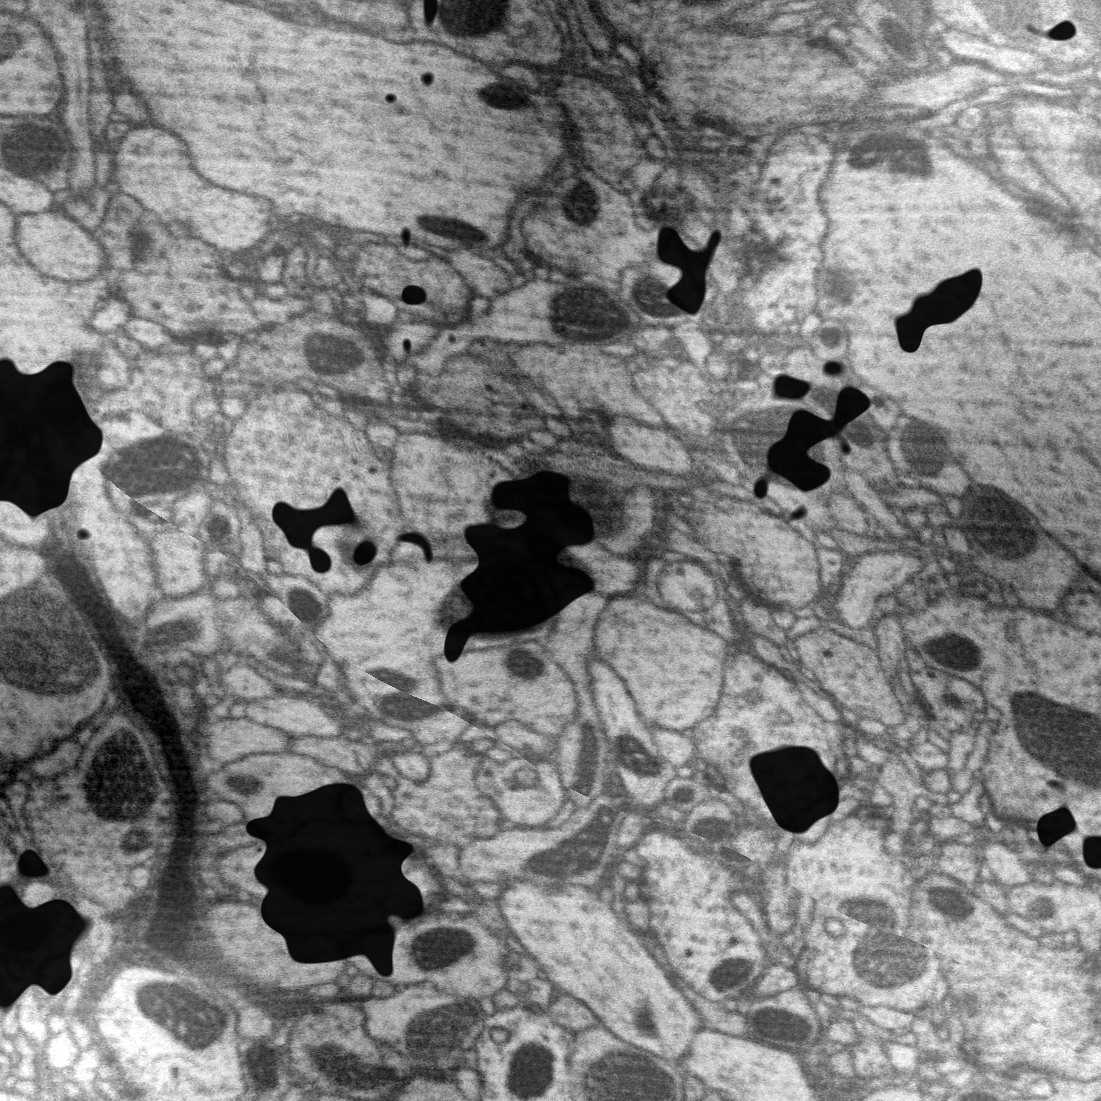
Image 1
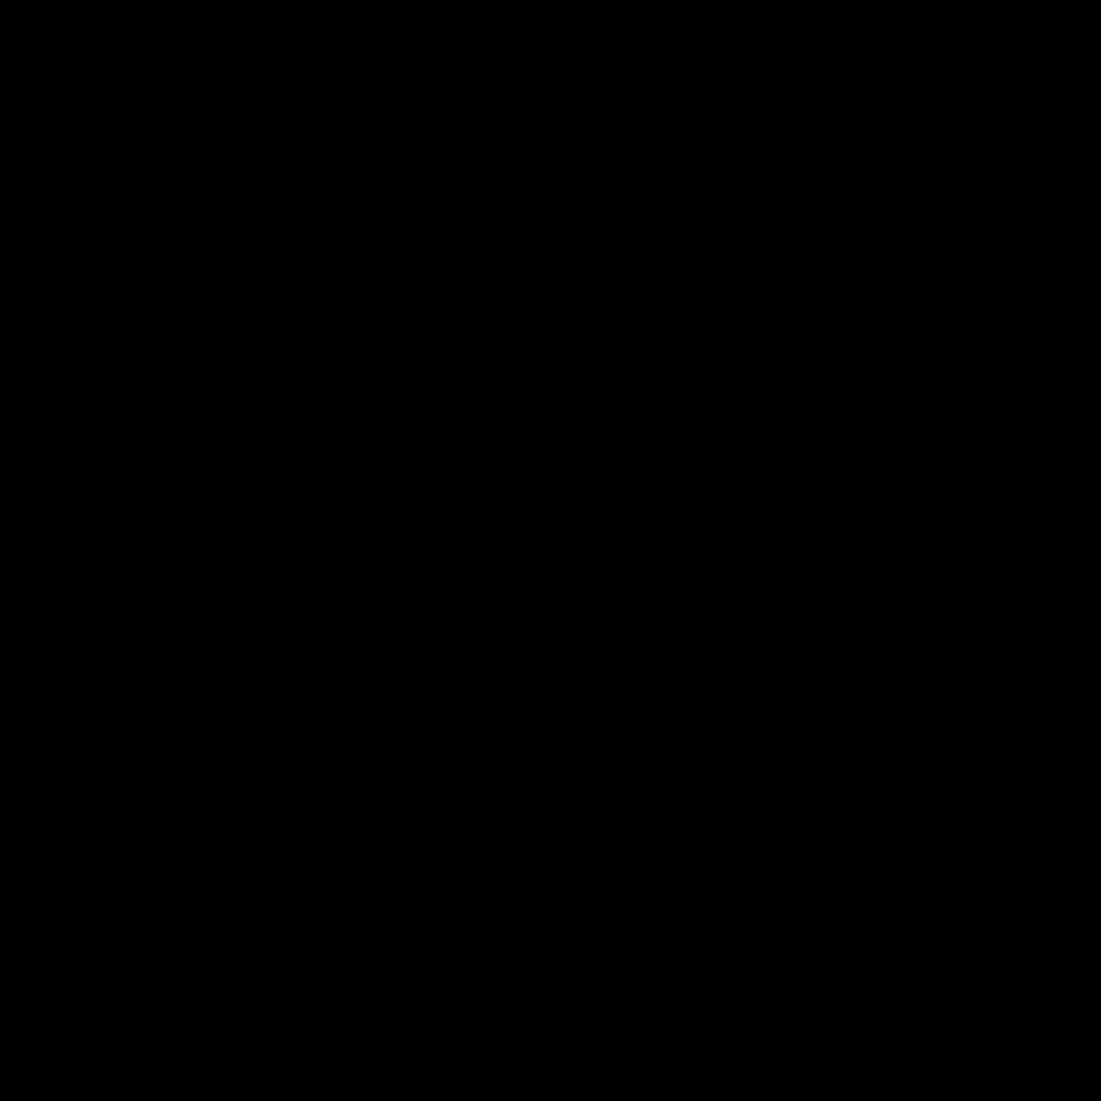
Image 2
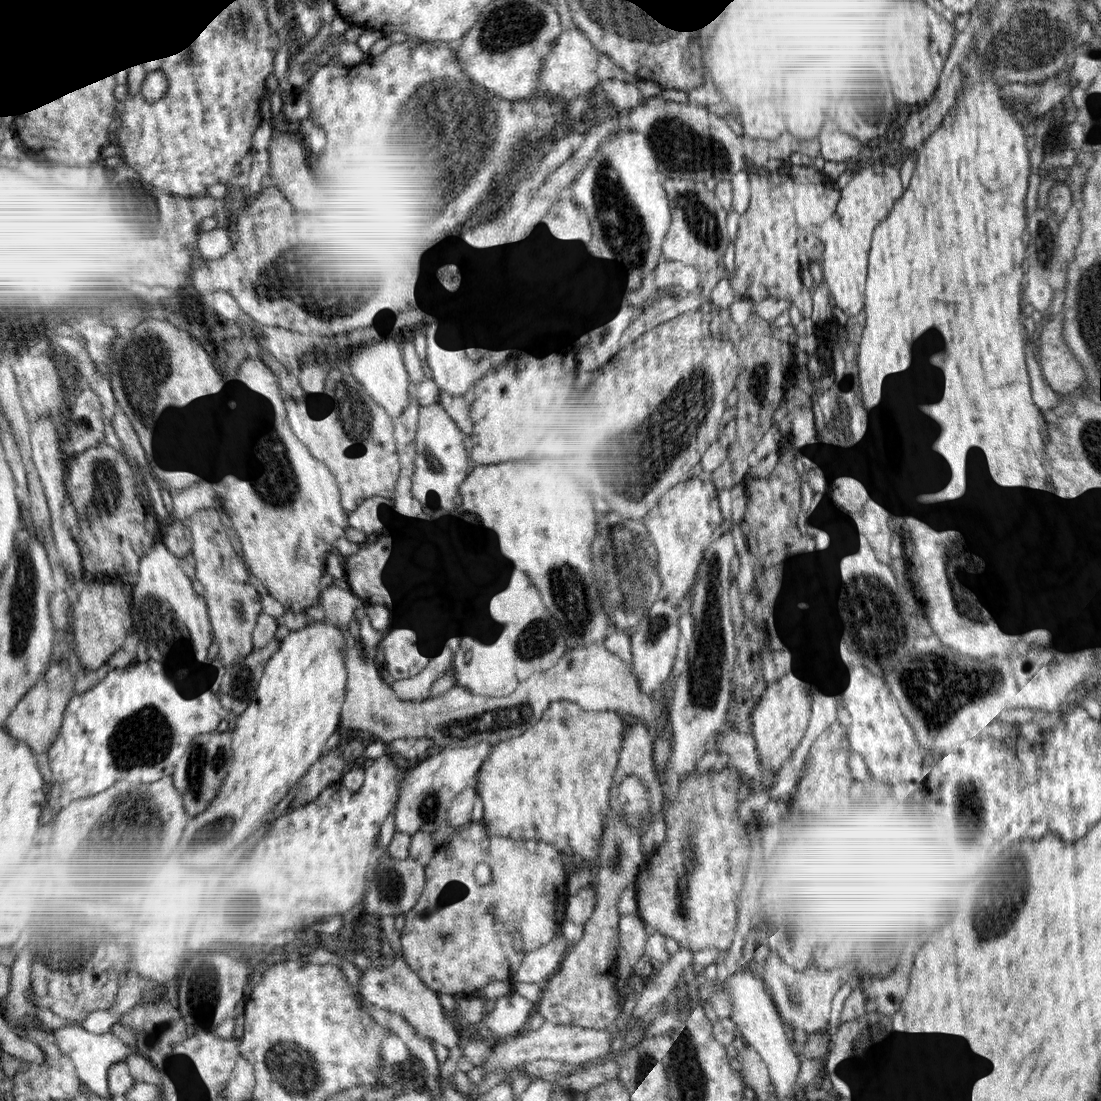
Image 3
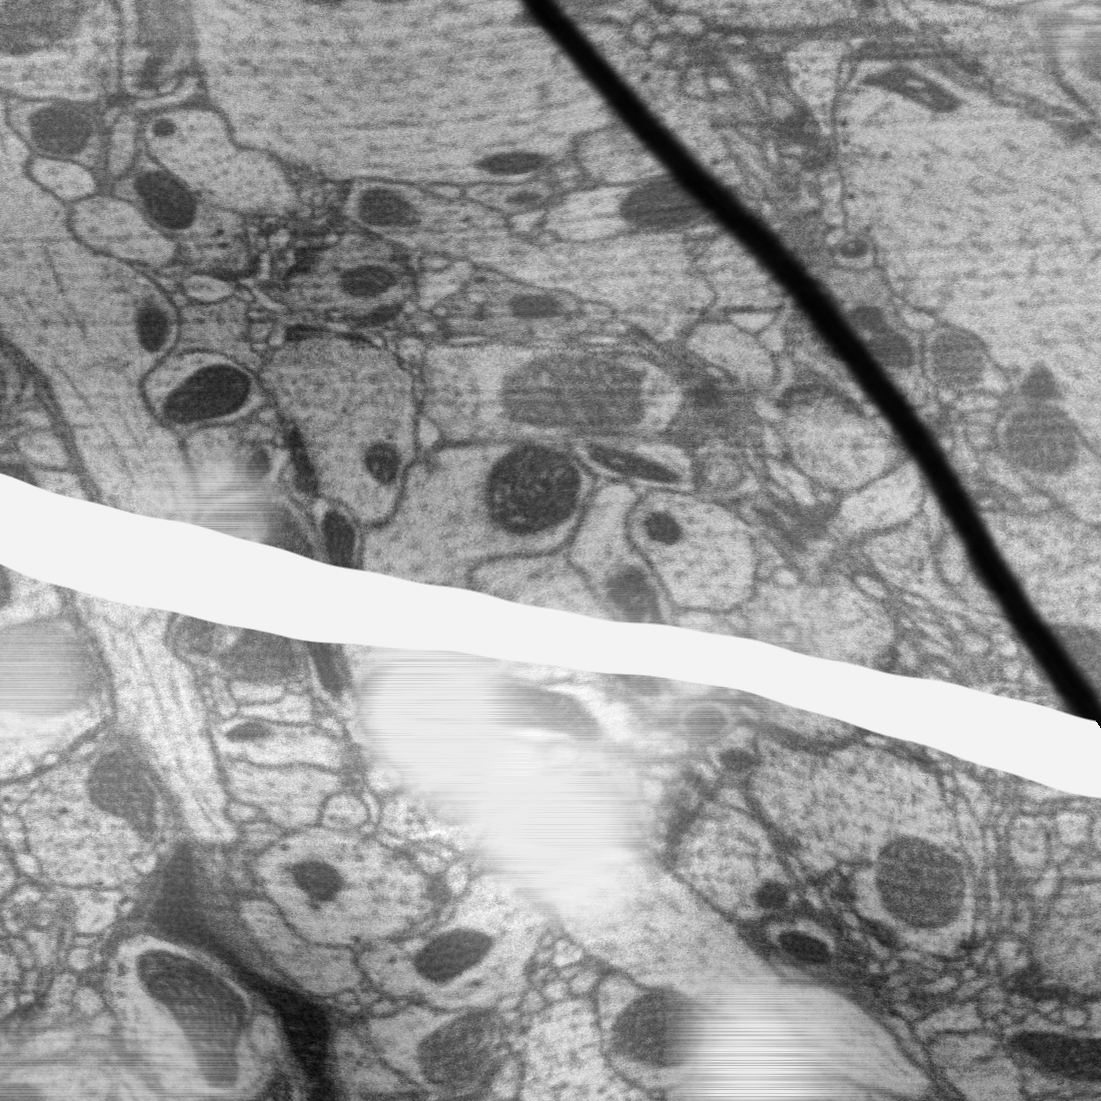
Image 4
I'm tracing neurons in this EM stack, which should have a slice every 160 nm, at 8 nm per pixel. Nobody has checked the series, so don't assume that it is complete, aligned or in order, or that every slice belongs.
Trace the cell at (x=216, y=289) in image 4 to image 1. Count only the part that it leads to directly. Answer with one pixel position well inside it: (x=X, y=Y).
(x=152, y=335)

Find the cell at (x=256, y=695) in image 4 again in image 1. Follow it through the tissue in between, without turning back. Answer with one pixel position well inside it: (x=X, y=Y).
(x=243, y=681)

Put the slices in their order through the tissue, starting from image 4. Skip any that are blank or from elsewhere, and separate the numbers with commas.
4, 1, 3

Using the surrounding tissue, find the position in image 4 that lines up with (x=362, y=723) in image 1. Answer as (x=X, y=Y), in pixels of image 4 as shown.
(x=330, y=713)

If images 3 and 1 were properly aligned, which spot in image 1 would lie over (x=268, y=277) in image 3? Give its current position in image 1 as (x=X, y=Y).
(x=107, y=825)

